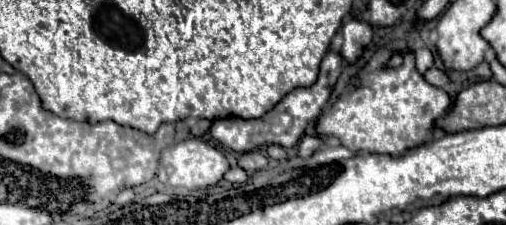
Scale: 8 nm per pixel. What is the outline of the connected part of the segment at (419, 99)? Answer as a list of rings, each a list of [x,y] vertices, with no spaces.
[[[388,46],[384,50],[378,50],[372,60],[366,64],[366,68],[362,70],[360,78],[354,82],[354,88],[346,94],[342,94],[336,104],[326,110],[318,124],[316,130],[318,134],[330,134],[342,140],[342,144],[346,148],[350,148],[352,152],[370,152],[370,154],[404,154],[406,150],[410,150],[410,146],[422,146],[422,142],[432,140],[434,130],[436,130],[436,122],[438,118],[442,118],[446,114],[446,110],[450,108],[450,96],[440,90],[430,86],[422,74],[416,72],[414,68],[414,54],[404,54],[404,62],[398,68],[386,68],[386,62],[390,58],[390,52],[394,48]]]

